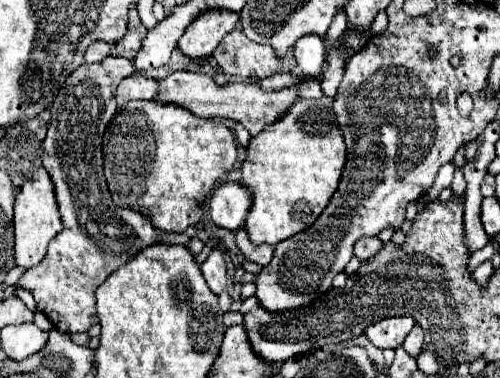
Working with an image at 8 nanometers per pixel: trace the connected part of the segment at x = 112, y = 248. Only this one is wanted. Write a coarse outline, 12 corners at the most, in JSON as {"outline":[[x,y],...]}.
{"outline":[[84,63],[48,107],[64,229],[18,285],[62,333],[158,231],[112,203],[102,135],[136,69]]}

